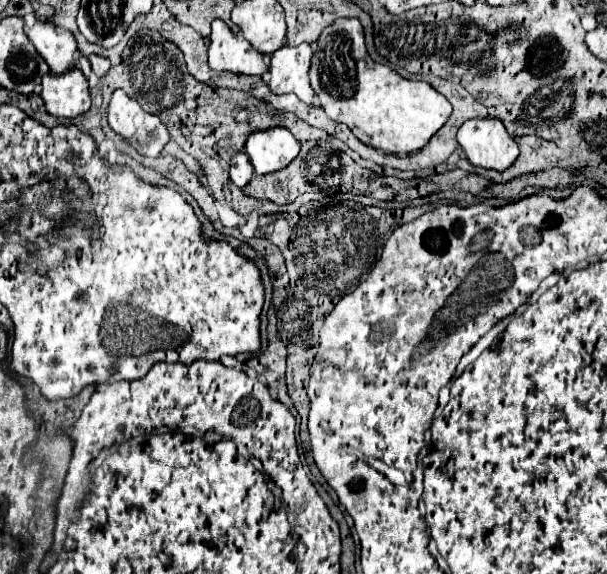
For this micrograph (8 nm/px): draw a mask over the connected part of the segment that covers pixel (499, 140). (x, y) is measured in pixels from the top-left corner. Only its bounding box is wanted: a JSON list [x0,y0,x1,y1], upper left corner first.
[458,118,518,170]

